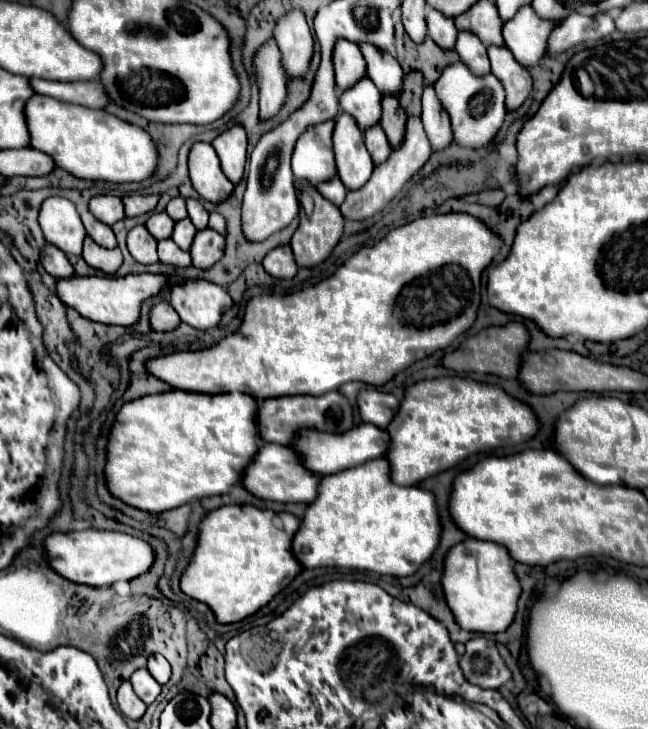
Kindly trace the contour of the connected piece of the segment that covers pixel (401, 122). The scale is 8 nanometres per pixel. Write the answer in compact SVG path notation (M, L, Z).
M383 95L381 99L381 127L385 129L385 135L391 145L399 145L401 137L405 133L405 111L401 111L401 105L397 103L395 95Z

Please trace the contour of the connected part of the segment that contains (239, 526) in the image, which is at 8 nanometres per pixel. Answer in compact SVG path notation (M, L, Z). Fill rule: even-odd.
M225 505L209 511L199 521L197 547L179 579L181 591L187 597L205 603L213 611L217 623L235 623L247 615L253 615L301 573L301 565L291 553L291 541L299 523L301 521L291 513L273 513L269 509L263 511L253 505Z

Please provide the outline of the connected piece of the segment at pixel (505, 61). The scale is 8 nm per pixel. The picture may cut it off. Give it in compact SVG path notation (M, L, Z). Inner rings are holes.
M487 47L489 59L491 59L491 71L501 79L507 91L507 109L519 107L531 93L531 75L517 59L513 59L513 53L507 47Z

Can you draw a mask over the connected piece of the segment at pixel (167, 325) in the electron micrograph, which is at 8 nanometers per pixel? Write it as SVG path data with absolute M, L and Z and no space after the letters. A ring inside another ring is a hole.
M159 301L149 311L149 323L155 331L173 331L181 323L181 319L167 301Z

